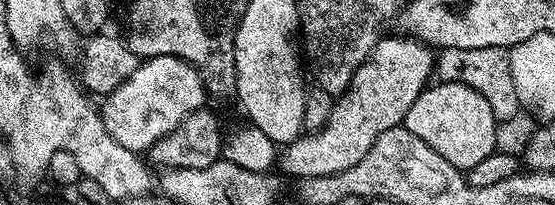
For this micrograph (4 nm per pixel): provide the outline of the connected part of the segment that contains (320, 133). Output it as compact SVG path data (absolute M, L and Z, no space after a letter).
M383 36L372 48L368 60L352 76L345 94L334 103L330 119L321 130L303 133L295 137L286 151L281 151L280 166L294 180L312 176L332 176L360 164L368 148L376 144L380 132L403 125L408 108L426 89L435 73L436 54L426 43L409 36L390 38Z

